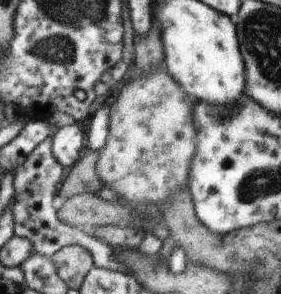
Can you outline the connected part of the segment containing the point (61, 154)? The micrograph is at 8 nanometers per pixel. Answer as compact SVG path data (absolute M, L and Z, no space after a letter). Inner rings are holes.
M72 124L61 127L53 137L53 152L64 167L72 167L85 150L84 131L80 125Z

